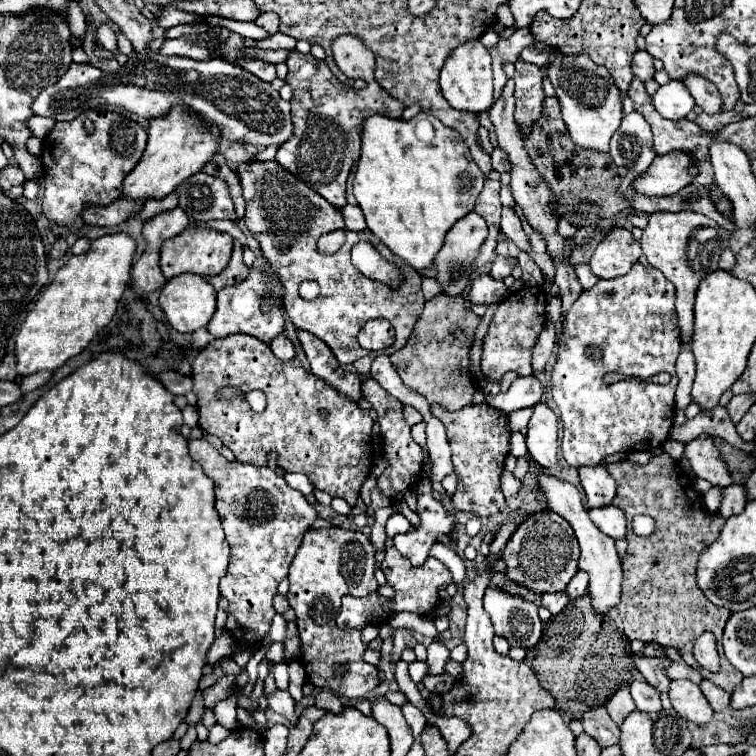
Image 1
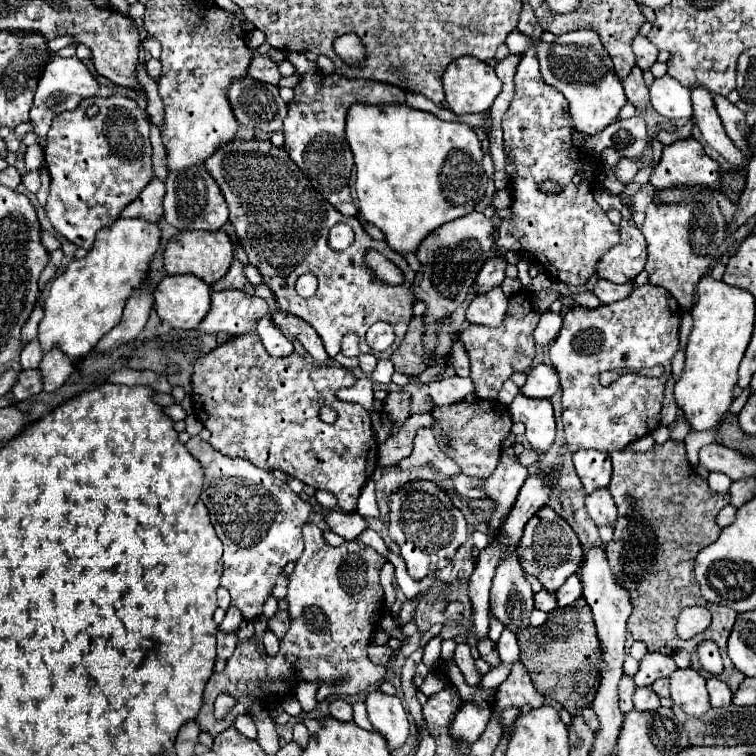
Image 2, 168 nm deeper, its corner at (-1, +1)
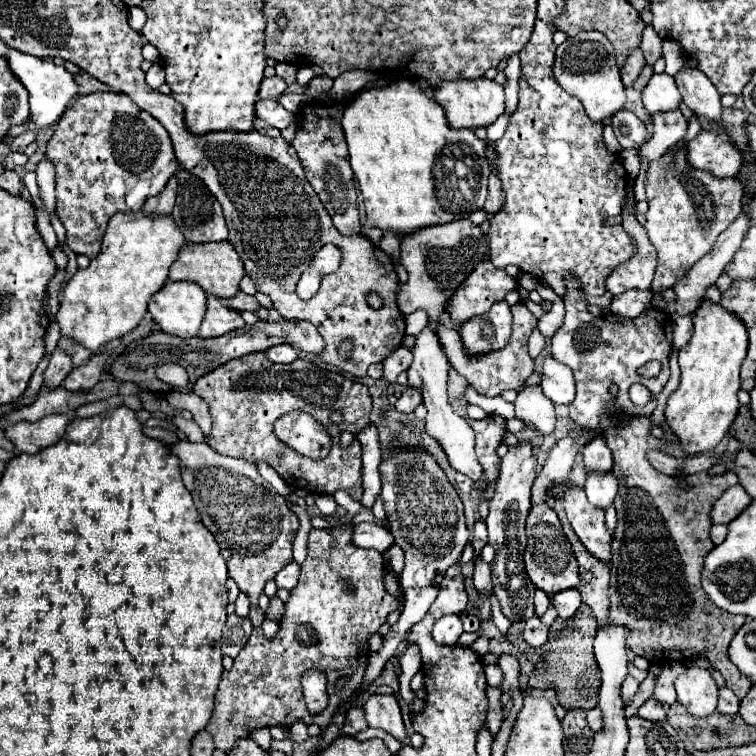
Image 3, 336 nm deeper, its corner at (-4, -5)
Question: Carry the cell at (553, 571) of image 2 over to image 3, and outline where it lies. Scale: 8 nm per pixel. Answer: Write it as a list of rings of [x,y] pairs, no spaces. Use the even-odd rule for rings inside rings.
[[[533,506],[527,518],[527,548],[525,548],[525,570],[531,578],[531,582],[547,592],[549,596],[561,592],[561,590],[569,590],[575,588],[579,584],[579,566],[575,564],[575,554],[573,548],[567,540],[567,536],[563,534],[561,522],[557,518],[557,514],[547,506]]]

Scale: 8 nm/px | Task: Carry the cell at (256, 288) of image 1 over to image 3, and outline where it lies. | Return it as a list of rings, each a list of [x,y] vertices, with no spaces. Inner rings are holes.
[[[209,296],[207,298],[207,314],[205,320],[201,324],[199,336],[203,338],[215,338],[215,336],[223,336],[231,330],[239,330],[245,326],[245,320],[241,318],[239,310],[231,310],[223,304],[223,300]]]

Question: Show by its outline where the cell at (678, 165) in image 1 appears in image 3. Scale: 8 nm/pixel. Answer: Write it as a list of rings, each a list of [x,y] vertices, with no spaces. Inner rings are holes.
[[[699,132],[687,144],[687,164],[697,170],[709,170],[717,178],[731,178],[741,166],[739,150],[723,132]]]

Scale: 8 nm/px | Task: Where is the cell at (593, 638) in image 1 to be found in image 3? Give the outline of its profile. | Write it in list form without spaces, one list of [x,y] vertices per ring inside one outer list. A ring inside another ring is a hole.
[[[581,604],[579,610],[571,618],[567,618],[567,620],[555,618],[555,622],[549,628],[549,640],[539,648],[529,646],[521,636],[519,638],[515,636],[513,646],[535,666],[535,672],[529,678],[529,686],[539,688],[539,690],[553,688],[557,692],[559,704],[565,710],[575,710],[575,708],[591,710],[591,708],[595,708],[599,684],[601,684],[599,666],[593,658],[595,630],[597,630],[597,622],[595,622],[591,608]]]

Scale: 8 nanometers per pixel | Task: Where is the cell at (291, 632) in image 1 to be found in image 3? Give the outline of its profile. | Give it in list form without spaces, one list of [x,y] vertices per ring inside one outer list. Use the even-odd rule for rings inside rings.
[[[271,598],[271,604],[269,604],[269,610],[265,612],[265,616],[275,622],[281,622],[283,612],[285,612],[285,604],[279,598]]]

